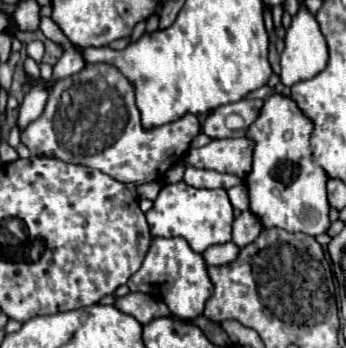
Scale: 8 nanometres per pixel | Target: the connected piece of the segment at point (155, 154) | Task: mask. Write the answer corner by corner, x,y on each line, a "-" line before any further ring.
92,64
80,70
78,74
72,74
68,78
62,78
54,84
48,104
42,112
42,116
28,124
28,128
22,132
22,144
28,146
32,154
38,156
56,156
70,164
84,164
90,168
98,168
104,174
124,182
124,184
138,184
138,182
152,182
162,180
164,174
182,158
186,156
192,138
200,132
200,122
194,114
184,114
182,118
162,124
156,128
146,130
140,120
140,110
136,108
136,90
134,84
116,68
110,64

